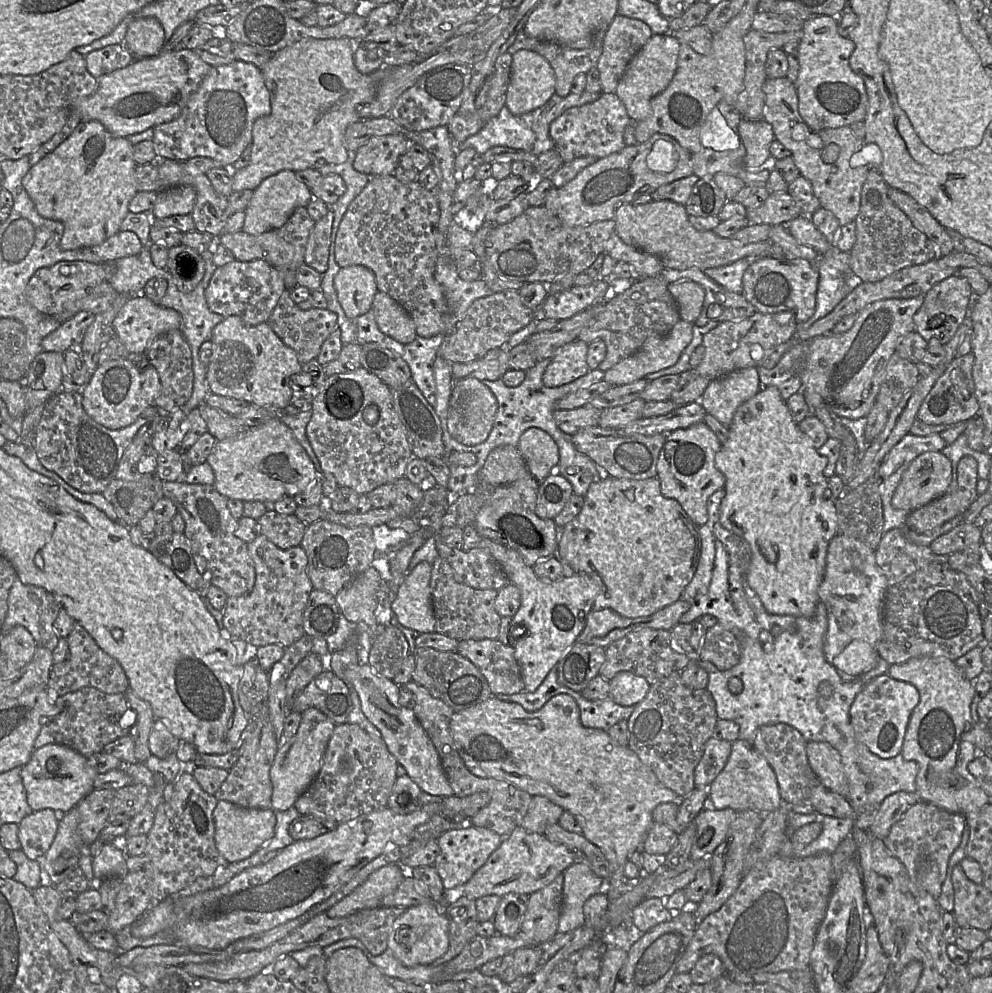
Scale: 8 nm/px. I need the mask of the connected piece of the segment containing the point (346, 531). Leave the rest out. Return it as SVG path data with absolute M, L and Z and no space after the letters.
M325 519L307 526L300 546L307 556L307 572L313 588L332 596L336 596L354 577L371 566L376 549L370 527L348 528Z

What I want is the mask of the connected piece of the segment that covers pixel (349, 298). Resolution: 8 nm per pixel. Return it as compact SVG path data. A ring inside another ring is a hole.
M362 265L341 268L334 277L334 287L343 311L351 320L372 309L378 291L373 271Z

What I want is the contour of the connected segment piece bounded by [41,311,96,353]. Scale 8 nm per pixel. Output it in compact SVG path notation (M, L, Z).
M80 311L69 320L61 323L58 329L42 340L43 350L63 353L69 349L79 349L84 335L95 316L91 312Z

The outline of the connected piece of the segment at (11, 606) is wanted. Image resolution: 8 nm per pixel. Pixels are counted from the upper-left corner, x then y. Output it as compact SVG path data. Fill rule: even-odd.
M16 576L8 597L8 611L2 626L2 633L9 632L15 626L23 626L39 645L40 607L45 595L45 589L25 585Z

